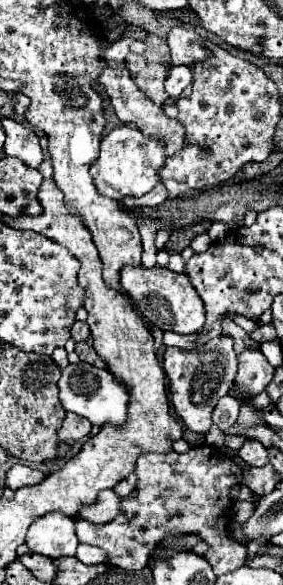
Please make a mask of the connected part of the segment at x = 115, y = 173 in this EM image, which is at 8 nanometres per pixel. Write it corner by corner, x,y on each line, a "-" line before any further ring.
122,124
102,138
100,156
96,158
96,162
92,162
90,174
94,176
100,194
120,202
124,196
140,198
146,192
150,192
160,182
158,170
160,166
164,166
164,160
166,160
166,150
162,140
156,140
152,136
146,136
138,128

